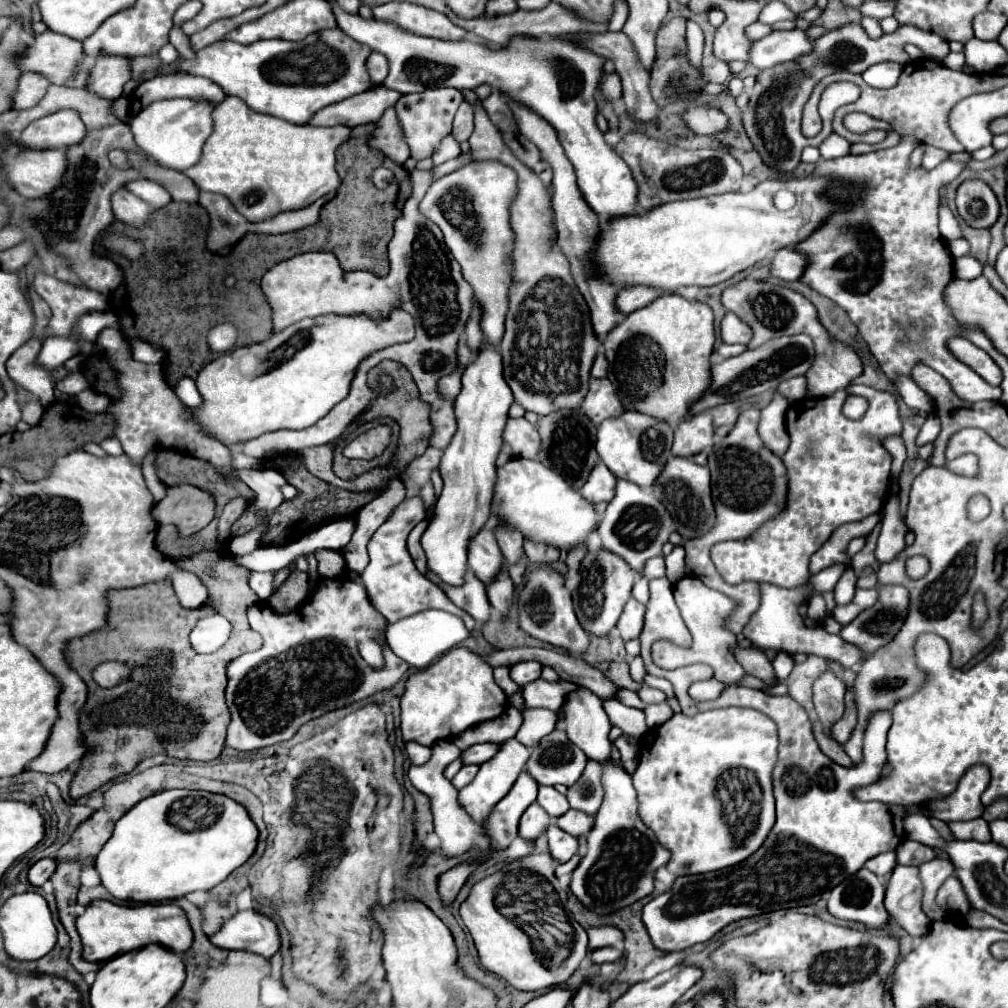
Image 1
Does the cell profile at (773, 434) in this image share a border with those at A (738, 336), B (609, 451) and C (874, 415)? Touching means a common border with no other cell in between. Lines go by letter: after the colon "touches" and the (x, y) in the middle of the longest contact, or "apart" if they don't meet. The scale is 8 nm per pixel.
A: apart
B: apart
C: touches (787, 431)

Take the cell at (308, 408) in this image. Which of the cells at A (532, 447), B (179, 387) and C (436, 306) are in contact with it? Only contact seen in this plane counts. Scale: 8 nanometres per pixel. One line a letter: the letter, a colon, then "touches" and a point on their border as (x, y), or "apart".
A: apart
B: touches (199, 394)
C: touches (357, 365)

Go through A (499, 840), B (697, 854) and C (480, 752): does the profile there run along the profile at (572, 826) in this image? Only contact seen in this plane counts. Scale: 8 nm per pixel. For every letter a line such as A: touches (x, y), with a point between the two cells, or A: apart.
A: apart
B: apart
C: apart

